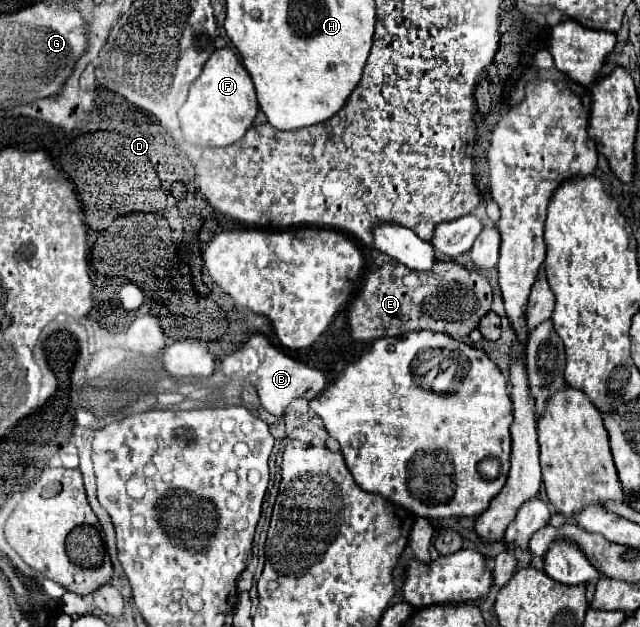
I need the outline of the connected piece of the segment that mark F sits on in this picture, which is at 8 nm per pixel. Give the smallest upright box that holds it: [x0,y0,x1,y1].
[177,49,259,167]

